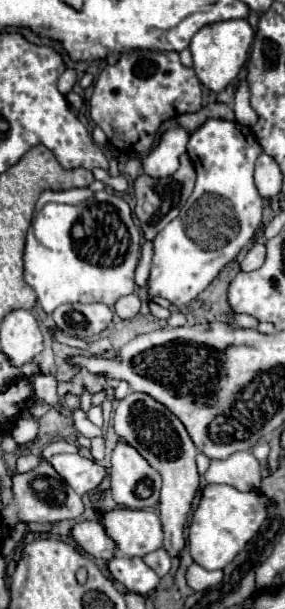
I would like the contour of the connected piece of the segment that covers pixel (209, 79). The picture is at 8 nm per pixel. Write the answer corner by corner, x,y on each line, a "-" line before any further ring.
231,19
205,25
199,29
191,39
191,55
193,55
193,69
199,81
213,93
223,91
235,77
239,75
241,67
245,65
253,43
253,29
245,19

